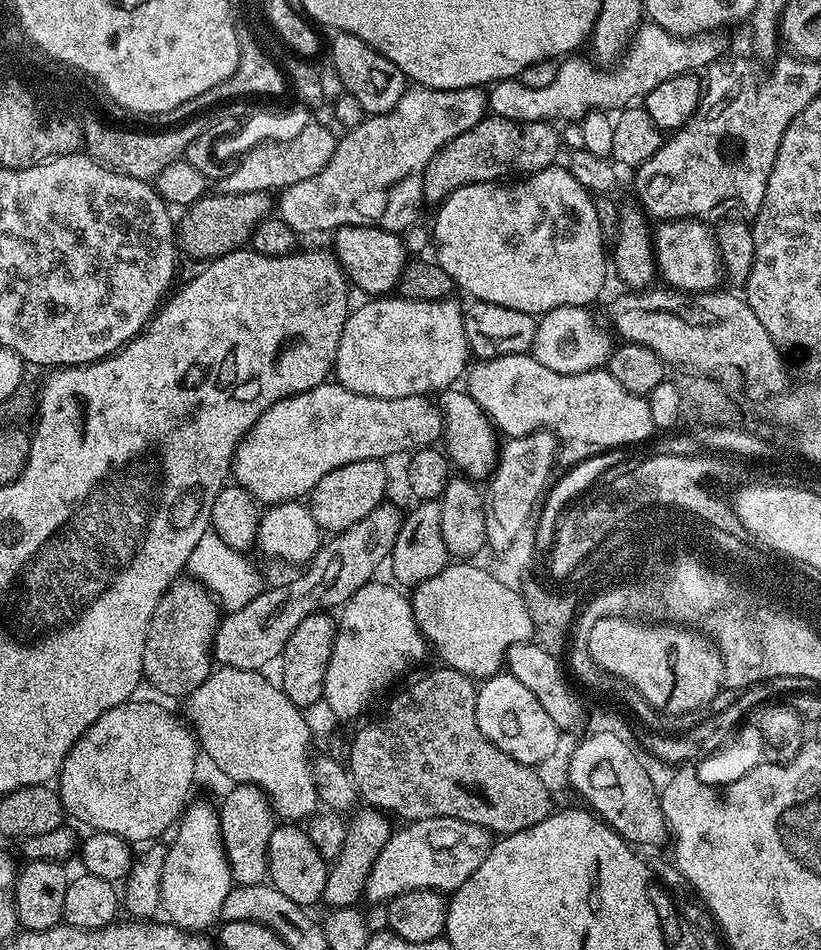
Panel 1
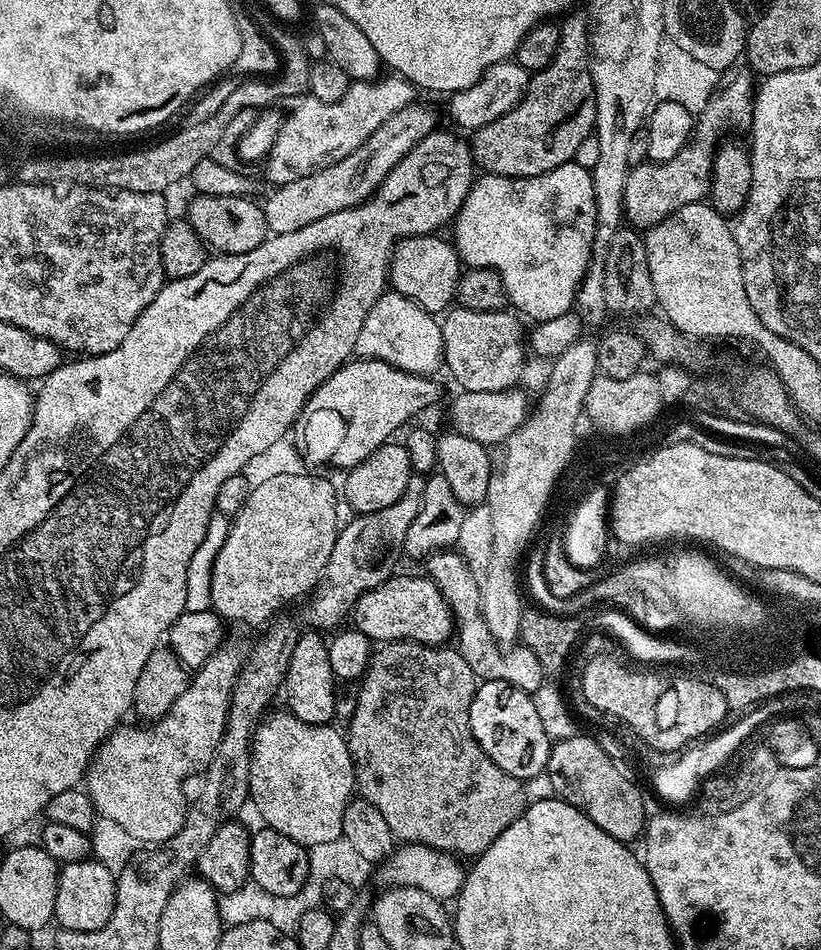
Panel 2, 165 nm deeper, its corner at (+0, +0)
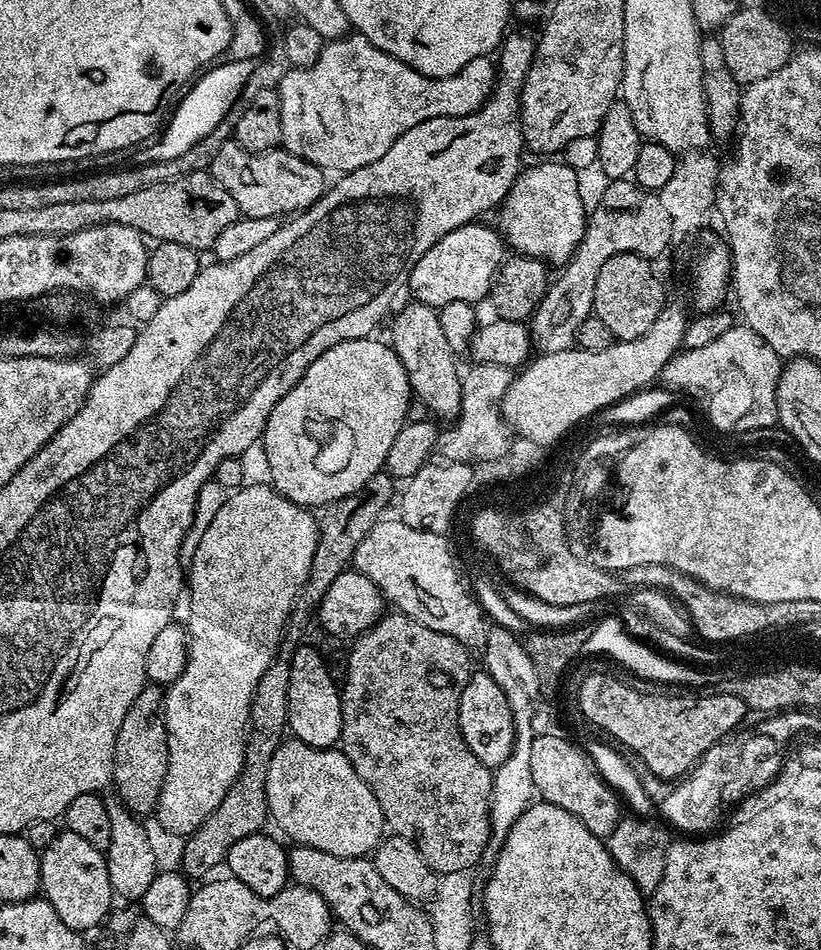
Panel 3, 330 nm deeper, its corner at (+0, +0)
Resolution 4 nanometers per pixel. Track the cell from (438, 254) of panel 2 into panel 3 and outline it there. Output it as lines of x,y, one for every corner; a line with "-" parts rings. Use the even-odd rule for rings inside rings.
484,222
464,224
458,230
450,230
412,267
406,285
415,299
437,310
450,302
466,302
479,305
479,300
492,291
492,279
506,259
506,245
495,227
487,228

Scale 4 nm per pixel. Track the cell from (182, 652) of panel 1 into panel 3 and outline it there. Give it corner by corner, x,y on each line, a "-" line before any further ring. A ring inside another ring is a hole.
145,686
134,698
114,742
112,779
115,791
133,814
151,813
160,803
160,791
168,769
168,721
164,711
166,692
160,686

